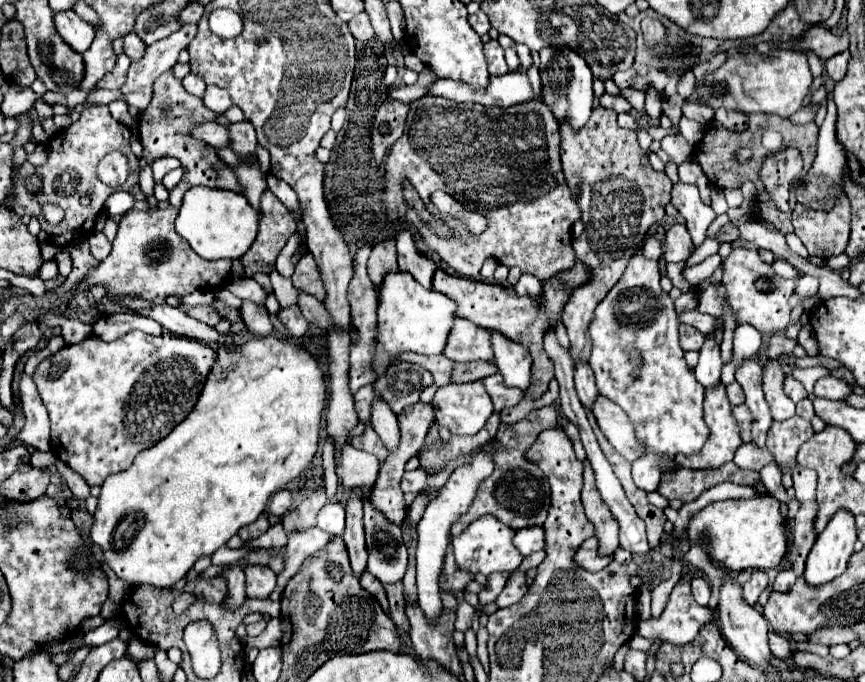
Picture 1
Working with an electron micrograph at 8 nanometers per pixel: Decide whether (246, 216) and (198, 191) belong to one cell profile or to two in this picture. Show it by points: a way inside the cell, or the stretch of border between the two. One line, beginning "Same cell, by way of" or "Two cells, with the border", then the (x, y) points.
Same cell, by way of (208, 217)

